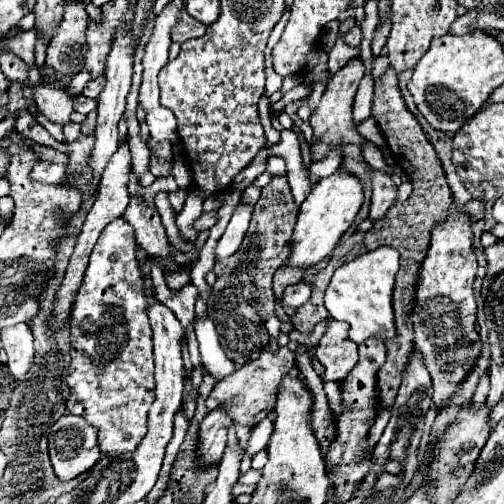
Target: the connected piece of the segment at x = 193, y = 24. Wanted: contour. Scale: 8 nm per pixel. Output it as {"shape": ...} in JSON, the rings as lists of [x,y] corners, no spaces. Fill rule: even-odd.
{"shape":[[[182,9],[180,11],[180,21],[176,21],[176,25],[172,27],[172,41],[184,43],[188,39],[200,37],[204,31],[206,31],[206,25],[200,25],[192,17],[188,17],[188,13]]]}

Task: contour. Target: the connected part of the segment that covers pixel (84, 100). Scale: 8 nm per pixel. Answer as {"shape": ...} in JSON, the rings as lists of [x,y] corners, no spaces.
{"shape":[[[84,95],[74,97],[74,111],[82,113],[82,115],[88,115],[94,107],[96,107],[96,101],[94,101],[94,99],[88,99],[88,97],[84,97]]]}

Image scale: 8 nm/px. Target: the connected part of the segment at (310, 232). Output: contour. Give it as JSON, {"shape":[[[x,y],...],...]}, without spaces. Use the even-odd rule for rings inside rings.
{"shape":[[[342,169],[330,177],[324,177],[300,207],[298,221],[294,227],[294,237],[290,243],[292,249],[290,259],[286,263],[290,267],[312,267],[324,257],[328,257],[332,249],[338,245],[340,237],[348,231],[348,227],[356,219],[362,203],[364,203],[364,187],[358,181],[358,177]]]}

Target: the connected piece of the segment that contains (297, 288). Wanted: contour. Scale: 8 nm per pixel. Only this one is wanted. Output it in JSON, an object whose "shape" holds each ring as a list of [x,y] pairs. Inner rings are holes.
{"shape":[[[300,281],[296,285],[286,287],[286,291],[282,295],[282,301],[284,301],[284,305],[290,305],[290,307],[296,307],[298,309],[300,305],[304,305],[310,299],[310,295],[312,295],[310,291],[312,291],[310,285],[306,281]]]}

